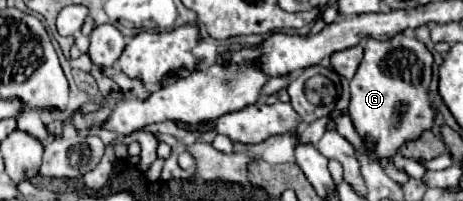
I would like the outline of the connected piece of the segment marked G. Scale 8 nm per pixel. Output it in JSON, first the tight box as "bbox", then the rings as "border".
{"bbox":[347,34,437,164],"border":[[[397,34],[385,42],[375,38],[365,42],[365,56],[351,80],[347,114],[357,134],[371,144],[371,150],[363,150],[369,160],[389,160],[393,164],[393,156],[399,154],[405,142],[419,140],[423,132],[435,126],[437,108],[429,98],[431,72],[433,56],[425,44],[413,36]]]}

